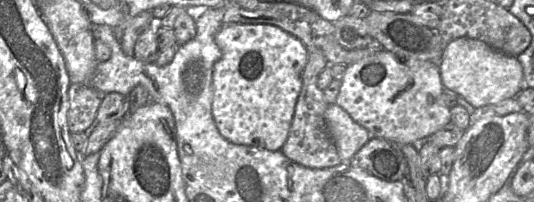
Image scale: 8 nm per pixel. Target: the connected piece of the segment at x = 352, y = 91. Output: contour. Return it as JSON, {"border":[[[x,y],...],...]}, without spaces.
{"border":[[[381,50],[347,66],[335,104],[367,129],[371,138],[419,145],[451,122],[450,109],[441,103],[443,91],[439,66],[429,61],[400,59]]]}

